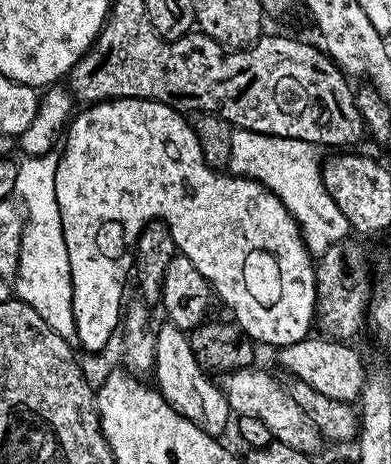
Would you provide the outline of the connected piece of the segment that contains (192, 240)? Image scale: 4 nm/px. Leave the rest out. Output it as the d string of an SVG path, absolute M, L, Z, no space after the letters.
M111 98L108 100L101 101L96 104L92 104L81 109L83 112L73 117L69 121L68 131L65 133L66 136L66 149L61 149L58 165L56 166L56 202L60 206L60 218L62 219L62 229L64 230L64 246L68 250L68 266L70 267L70 278L72 280L72 310L74 311L74 336L76 340L79 340L80 343L83 344L84 347L87 348L90 352L98 352L102 347L105 346L106 343L109 342L110 339L115 339L116 333L120 328L120 317L124 312L124 299L122 300L122 255L133 253L134 243L138 241L138 235L142 233L143 224L147 223L151 218L157 218L161 223L167 224L170 227L170 233L172 234L172 238L174 239L175 249L181 255L188 257L192 262L192 266L196 266L196 270L200 270L200 274L205 280L210 284L213 295L215 297L218 296L223 300L224 303L227 304L228 307L234 311L234 317L232 317L233 323L238 325L240 329L246 333L250 337L250 339L254 342L259 342L259 340L263 340L266 344L274 344L273 346L285 346L288 344L295 344L298 340L305 340L307 337L311 335L311 330L315 327L315 308L317 306L317 296L316 296L316 278L314 277L315 270L315 261L312 259L309 252L306 250L306 243L302 240L302 233L298 227L298 224L294 221L294 215L286 209L280 202L278 198L276 198L272 193L267 190L267 188L263 184L259 184L256 180L247 180L245 176L240 176L237 174L227 174L222 170L215 170L213 168L209 168L206 165L205 158L202 157L202 151L200 150L200 142L196 138L196 134L192 129L190 129L189 119L179 109L169 108L166 104L161 104L160 102L156 102L155 100L131 100L129 98Z

